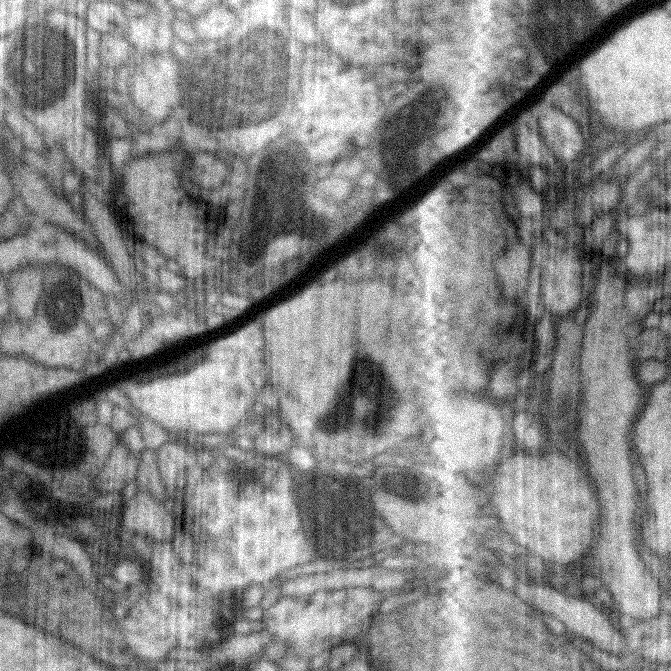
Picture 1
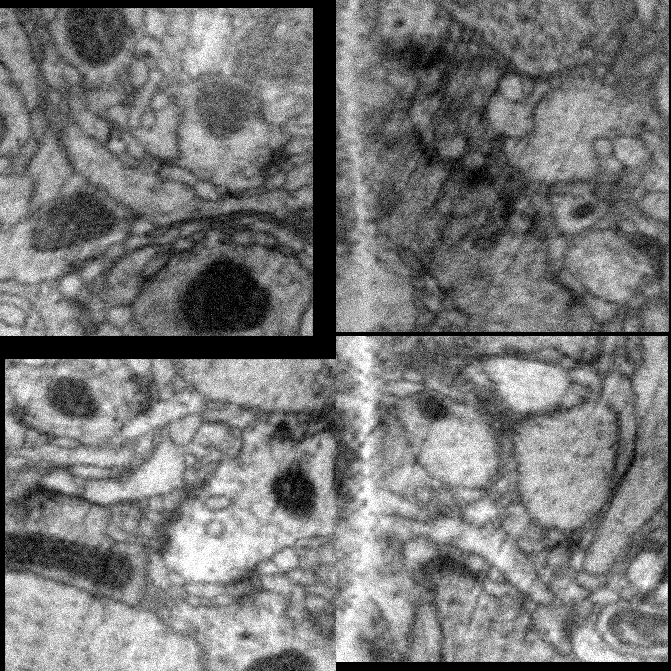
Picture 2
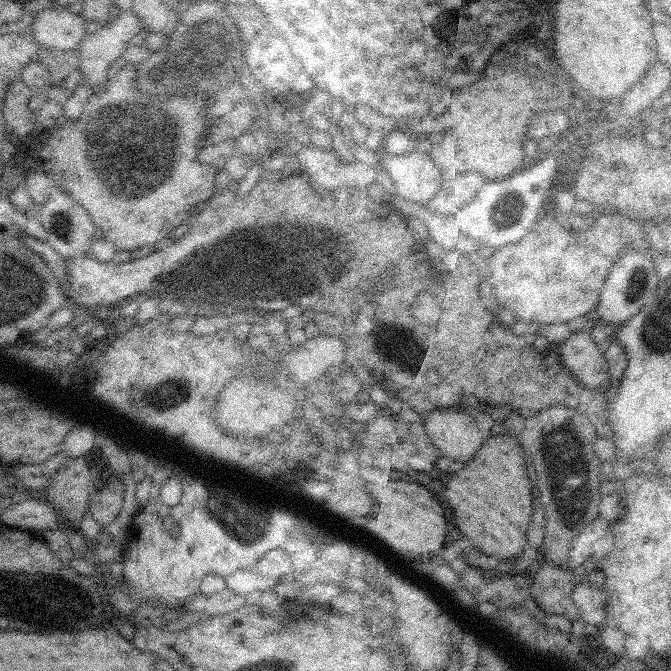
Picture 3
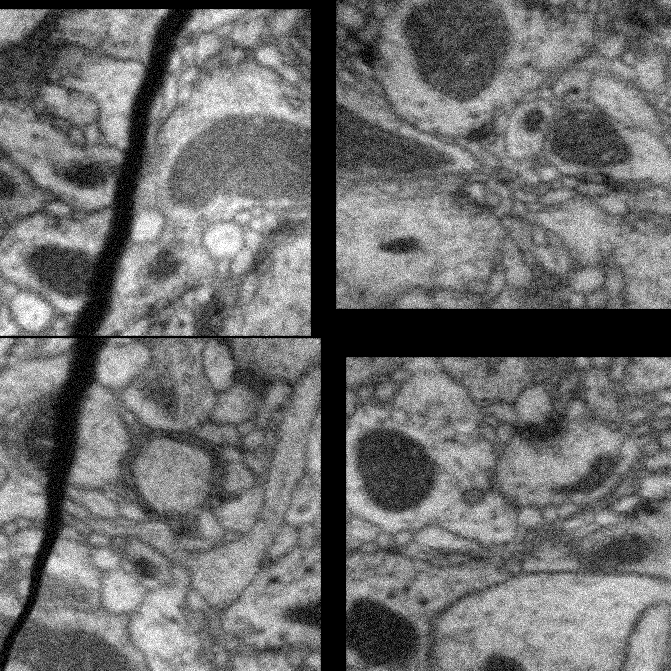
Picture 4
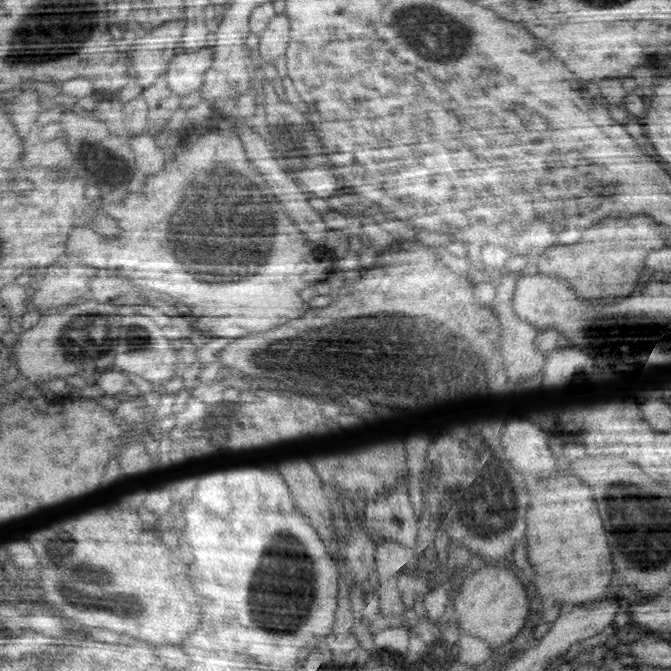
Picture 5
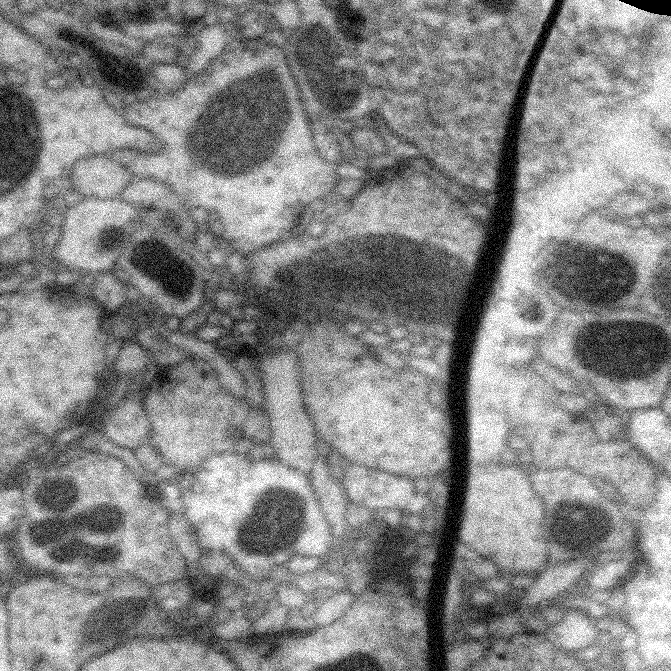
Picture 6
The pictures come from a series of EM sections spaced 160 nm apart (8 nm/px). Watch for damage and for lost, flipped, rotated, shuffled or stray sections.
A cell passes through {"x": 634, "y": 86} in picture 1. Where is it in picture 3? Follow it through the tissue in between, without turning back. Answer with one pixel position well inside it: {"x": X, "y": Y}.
{"x": 603, "y": 36}

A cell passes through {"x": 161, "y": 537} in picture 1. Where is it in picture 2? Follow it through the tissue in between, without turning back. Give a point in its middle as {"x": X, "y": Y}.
{"x": 163, "y": 472}

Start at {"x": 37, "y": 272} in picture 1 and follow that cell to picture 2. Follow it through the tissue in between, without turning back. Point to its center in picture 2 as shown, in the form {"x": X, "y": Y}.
{"x": 49, "y": 168}

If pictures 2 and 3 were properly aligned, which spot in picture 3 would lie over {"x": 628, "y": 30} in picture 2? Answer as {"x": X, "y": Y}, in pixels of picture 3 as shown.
{"x": 516, "y": 2}

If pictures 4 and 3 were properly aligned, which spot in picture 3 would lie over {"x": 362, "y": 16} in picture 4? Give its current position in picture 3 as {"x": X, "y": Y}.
{"x": 243, "y": 104}

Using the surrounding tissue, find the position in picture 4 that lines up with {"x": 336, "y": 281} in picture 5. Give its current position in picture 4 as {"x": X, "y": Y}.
{"x": 345, "y": 66}

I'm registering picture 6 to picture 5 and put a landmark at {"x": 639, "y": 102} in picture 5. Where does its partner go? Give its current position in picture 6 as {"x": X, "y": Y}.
{"x": 638, "y": 79}

